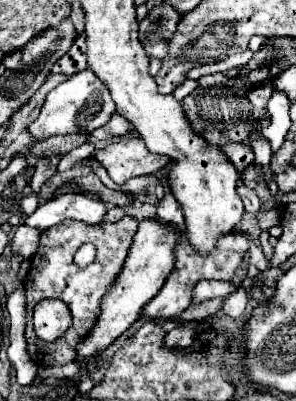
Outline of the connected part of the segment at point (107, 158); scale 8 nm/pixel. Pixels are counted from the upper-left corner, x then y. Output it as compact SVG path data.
M140 136L122 138L94 152L94 158L108 170L116 184L124 184L134 176L156 174L172 160L162 154L152 154Z

